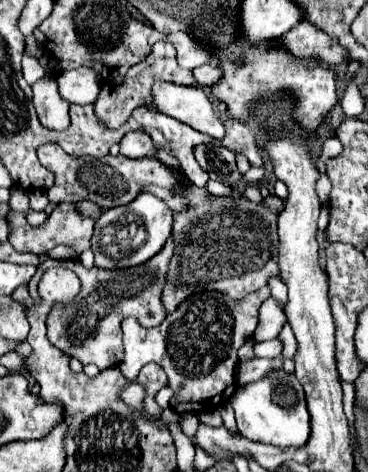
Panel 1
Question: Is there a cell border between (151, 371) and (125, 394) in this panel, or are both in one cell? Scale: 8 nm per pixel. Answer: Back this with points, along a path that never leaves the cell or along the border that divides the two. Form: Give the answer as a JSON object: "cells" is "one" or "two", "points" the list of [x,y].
{"cells":"two","points":[[135,381],[141,383],[141,385],[144,386],[146,389],[145,406],[147,414]]}

